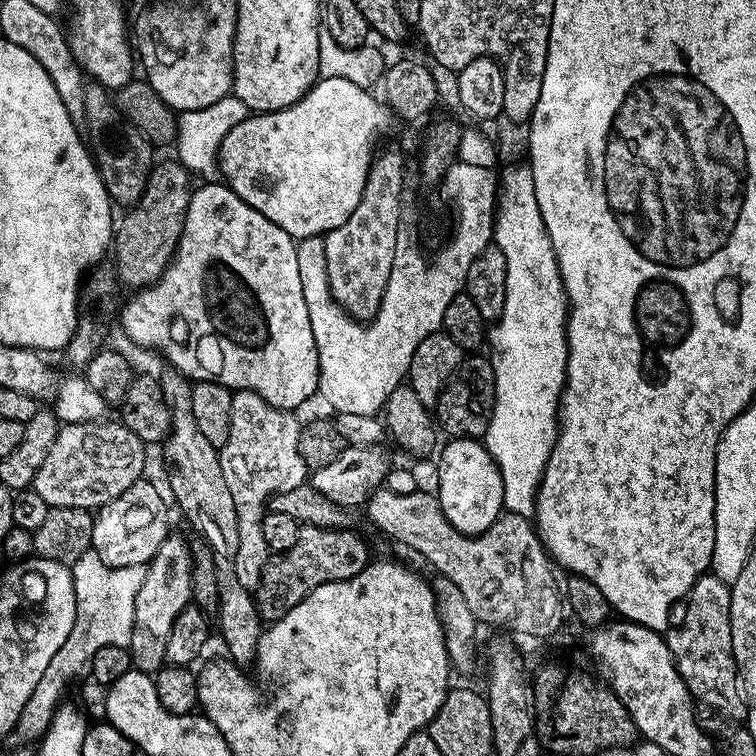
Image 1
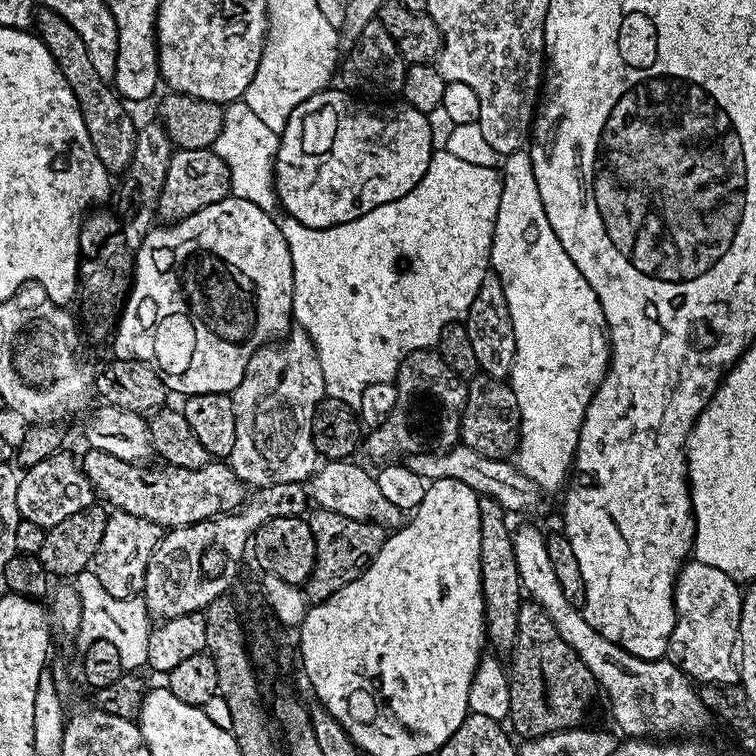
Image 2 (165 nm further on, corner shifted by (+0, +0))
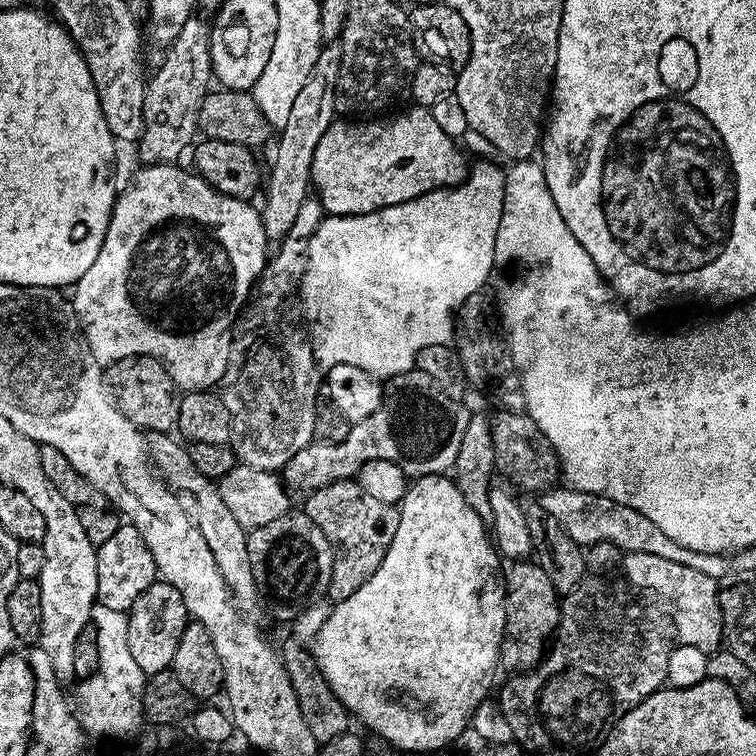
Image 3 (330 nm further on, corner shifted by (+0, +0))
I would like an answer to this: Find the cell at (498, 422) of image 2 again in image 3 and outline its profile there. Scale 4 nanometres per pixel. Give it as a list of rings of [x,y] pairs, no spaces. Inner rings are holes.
[[[497,411],[491,417],[492,437],[494,438],[494,458],[499,475],[509,476],[511,483],[517,489],[533,488],[533,493],[540,494],[550,488],[555,488],[561,483],[562,473],[560,471],[560,459],[550,446],[550,438],[542,434],[538,422],[523,412]]]

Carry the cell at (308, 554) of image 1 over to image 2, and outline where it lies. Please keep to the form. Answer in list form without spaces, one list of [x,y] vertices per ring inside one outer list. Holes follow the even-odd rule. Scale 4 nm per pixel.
[[[316,508],[307,517],[307,521],[314,534],[316,561],[310,578],[302,587],[309,601],[319,602],[330,598],[330,594],[338,594],[342,586],[350,586],[354,578],[358,578],[367,570],[378,550],[382,550],[386,529],[381,524],[369,524],[367,520],[346,518],[346,514],[338,514],[325,508]]]

